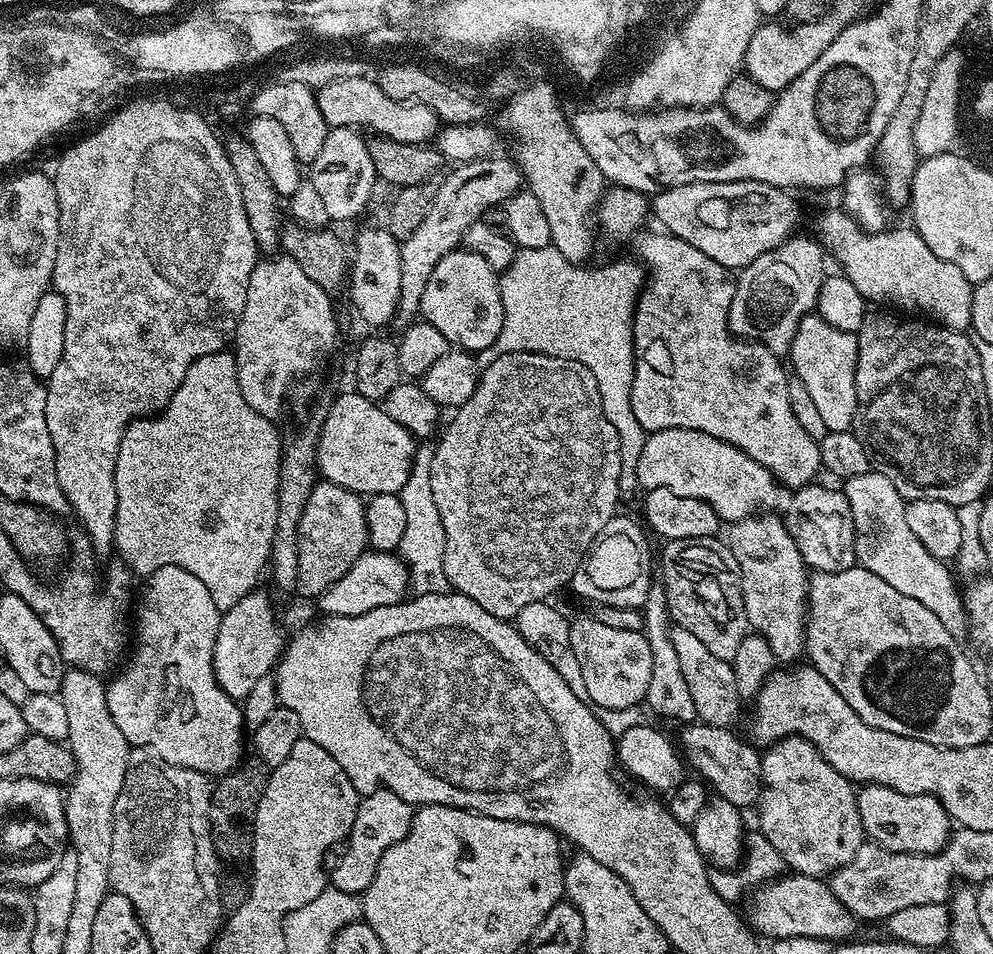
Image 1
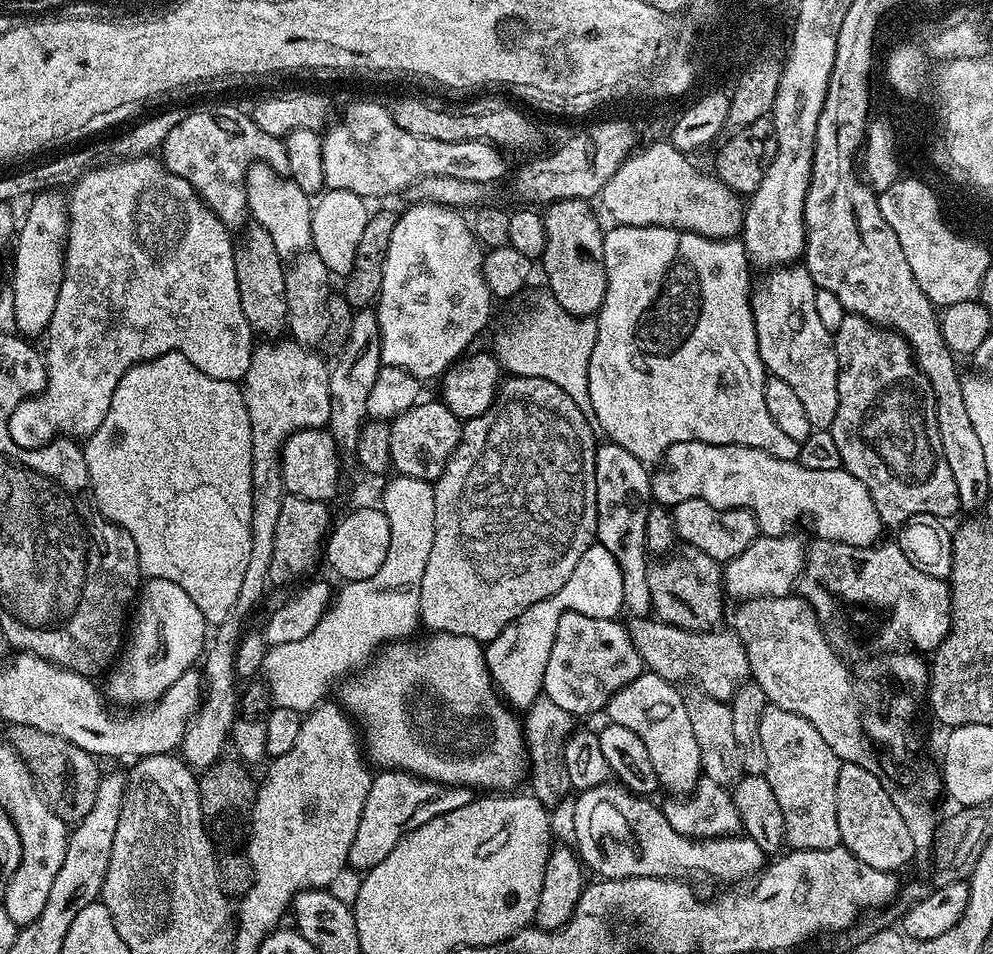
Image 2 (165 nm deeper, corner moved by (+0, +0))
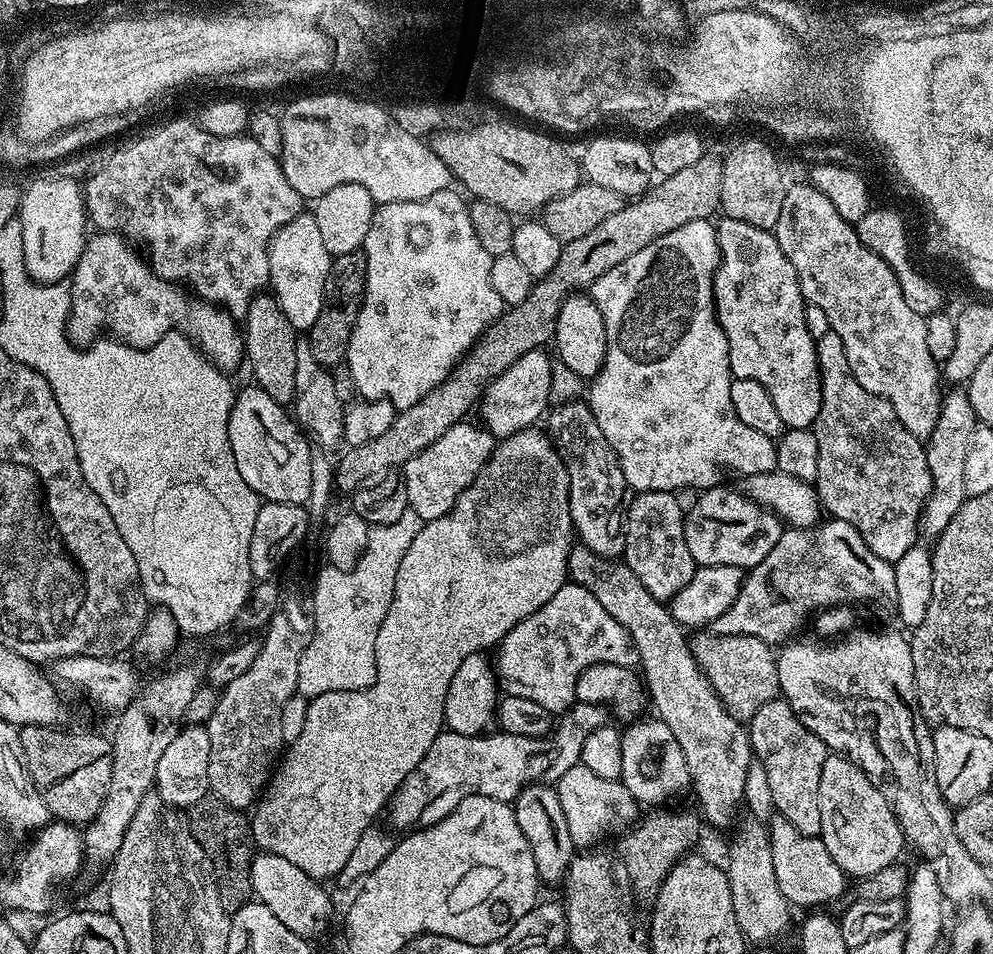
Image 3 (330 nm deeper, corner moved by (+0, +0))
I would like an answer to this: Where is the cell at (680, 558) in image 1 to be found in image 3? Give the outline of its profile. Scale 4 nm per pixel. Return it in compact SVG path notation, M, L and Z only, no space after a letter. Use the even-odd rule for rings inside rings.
M638 492L631 497L624 518L624 563L638 574L638 582L654 594L656 600L671 602L674 594L690 582L697 570L690 558L684 533L685 509L680 509L676 492Z

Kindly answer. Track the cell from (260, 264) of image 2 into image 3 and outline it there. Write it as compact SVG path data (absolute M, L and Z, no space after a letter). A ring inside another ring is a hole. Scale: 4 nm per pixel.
M261 294L250 302L248 313L242 318L242 335L247 367L252 367L255 387L266 390L274 402L285 406L296 399L294 394L294 369L297 329L290 326L286 314L276 305L276 297Z

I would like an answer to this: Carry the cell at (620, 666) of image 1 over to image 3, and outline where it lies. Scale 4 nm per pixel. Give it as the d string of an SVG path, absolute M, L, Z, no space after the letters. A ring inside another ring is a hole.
M571 582L564 584L546 606L510 629L494 655L499 687L507 695L538 702L550 714L564 714L571 709L582 670L595 664L632 666L638 660L636 648L623 626L602 610L602 602L590 590Z

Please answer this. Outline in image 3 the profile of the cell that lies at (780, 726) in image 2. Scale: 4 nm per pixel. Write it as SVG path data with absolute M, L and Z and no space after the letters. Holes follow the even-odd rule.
M777 698L766 702L766 706L758 709L758 714L747 725L748 736L752 739L752 750L757 761L764 764L767 781L770 782L773 794L773 806L779 815L794 826L804 835L819 837L822 830L822 813L818 810L818 782L822 782L822 766L830 755L830 748L824 745L820 736L815 736L806 725L803 724L801 713L797 712L791 703L784 698Z

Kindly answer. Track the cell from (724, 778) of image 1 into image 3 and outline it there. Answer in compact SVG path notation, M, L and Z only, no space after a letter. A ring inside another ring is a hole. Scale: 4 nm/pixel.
M776 814L766 824L768 837L770 838L770 854L773 855L774 874L777 875L778 888L787 898L789 905L810 906L818 908L824 904L838 899L846 888L848 878L831 858L824 841L817 836L804 835L786 818Z

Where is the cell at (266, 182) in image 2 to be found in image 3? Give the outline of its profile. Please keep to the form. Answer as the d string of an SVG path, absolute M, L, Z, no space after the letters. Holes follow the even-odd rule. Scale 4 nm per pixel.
M308 210L301 211L300 215L286 222L286 226L278 229L269 242L270 292L276 297L276 305L282 314L286 314L292 328L308 330L322 314L325 306L324 287L333 259L326 250L326 242L322 242L322 233L318 230L315 215Z

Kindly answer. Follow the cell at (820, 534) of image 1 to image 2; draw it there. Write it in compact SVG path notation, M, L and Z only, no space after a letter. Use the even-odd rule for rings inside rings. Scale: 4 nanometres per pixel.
M796 534L787 536L757 535L756 540L750 542L750 546L746 546L746 550L742 550L742 554L738 554L733 560L729 560L723 565L724 595L731 599L733 596L736 602L754 600L757 596L787 596L795 589L792 588L795 584L797 587L798 581L801 579L805 559L805 541L800 541Z

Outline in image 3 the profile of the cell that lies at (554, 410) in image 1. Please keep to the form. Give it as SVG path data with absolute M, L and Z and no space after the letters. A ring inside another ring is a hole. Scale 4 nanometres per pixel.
M536 426L523 428L512 436L503 437L492 451L490 459L484 463L484 468L474 478L472 485L462 490L455 506L442 518L421 523L418 538L410 542L410 550L406 550L406 555L402 557L402 566L398 566L390 610L386 610L386 618L382 618L382 626L378 626L374 650L376 681L370 687L357 692L327 692L308 700L306 726L302 726L302 734L298 734L298 738L294 738L294 742L287 745L278 767L273 771L250 816L252 842L259 851L286 858L286 862L294 862L294 866L306 870L306 874L321 882L328 882L331 876L332 879L339 877L342 866L346 866L354 846L358 846L358 838L362 838L364 831L377 823L376 815L379 812L381 815L387 809L400 784L412 773L414 766L418 766L418 762L426 758L426 750L434 746L434 738L438 738L438 734L445 727L446 690L458 666L462 666L462 662L466 662L468 656L488 650L484 648L495 649L510 629L518 626L518 622L530 618L530 614L534 614L542 606L546 606L546 602L550 602L550 598L554 598L554 594L558 594L558 590L562 590L562 586L569 583L568 555L574 547L574 529L570 518L568 470L564 467L564 461L560 459L560 453L556 451L549 433L544 430L539 432L538 429Z

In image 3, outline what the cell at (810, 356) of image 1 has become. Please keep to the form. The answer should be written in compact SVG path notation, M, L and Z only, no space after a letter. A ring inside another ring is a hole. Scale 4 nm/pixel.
M727 218L721 221L716 224L720 265L712 280L712 301L716 304L716 320L726 334L732 375L737 380L753 380L766 386L785 429L812 428L822 406L822 382L816 339L812 337L810 330L806 330L806 301L800 289L798 274L794 266L790 266L790 258L782 254L782 246L778 246L775 235L769 229Z

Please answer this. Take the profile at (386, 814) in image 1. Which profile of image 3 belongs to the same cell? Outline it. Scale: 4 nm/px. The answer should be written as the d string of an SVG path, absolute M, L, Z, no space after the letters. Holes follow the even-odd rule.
M576 702L573 703L570 714L561 715L555 721L552 731L547 736L515 736L499 730L483 736L467 736L442 730L438 738L434 738L434 746L426 750L426 758L422 758L422 762L414 766L412 773L403 780L400 788L393 794L386 809L386 816L392 819L391 827L406 828L405 830L415 829L417 826L429 828L430 825L446 818L446 814L450 814L450 810L454 810L458 802L471 796L485 796L512 802L527 784L555 785L556 781L562 778L562 774L566 774L566 770L580 763L582 742L586 742L586 738L594 730L605 727L609 723L608 716L610 717L610 712L605 705Z

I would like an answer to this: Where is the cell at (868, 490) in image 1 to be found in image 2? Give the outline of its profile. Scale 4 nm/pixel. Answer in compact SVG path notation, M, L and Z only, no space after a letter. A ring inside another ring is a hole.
M678 442L666 450L664 459L651 473L652 499L660 506L675 506L687 500L705 500L710 506L719 508L745 508L752 512L756 519L756 527L766 536L787 536L796 524L805 516L812 520L815 535L822 540L832 540L835 544L846 546L870 546L881 539L880 531L886 526L880 520L878 510L874 506L874 498L870 498L870 490L858 482L843 467L834 470L806 470L794 460L774 458L762 450L754 450L750 446L737 444L711 444L710 442Z

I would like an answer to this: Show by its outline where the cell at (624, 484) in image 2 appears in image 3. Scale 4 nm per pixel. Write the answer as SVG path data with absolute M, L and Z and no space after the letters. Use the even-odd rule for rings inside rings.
M564 402L556 407L551 409L547 417L549 420L546 428L568 470L570 518L575 535L579 543L594 550L594 554L623 557L624 518L630 489L622 474L622 466L610 442L606 442L606 434L602 434L587 403Z

